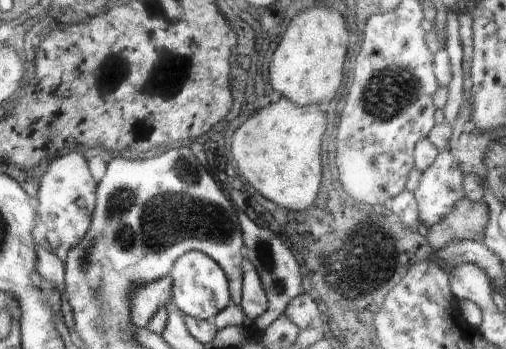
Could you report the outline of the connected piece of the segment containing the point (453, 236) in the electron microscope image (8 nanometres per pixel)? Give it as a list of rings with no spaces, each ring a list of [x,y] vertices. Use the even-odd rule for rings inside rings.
[[[462,196],[453,206],[458,208],[452,208],[440,222],[425,230],[430,246],[443,248],[462,239],[482,240],[480,232],[485,234],[484,226],[489,219],[489,209],[486,208],[485,203],[473,203]]]

